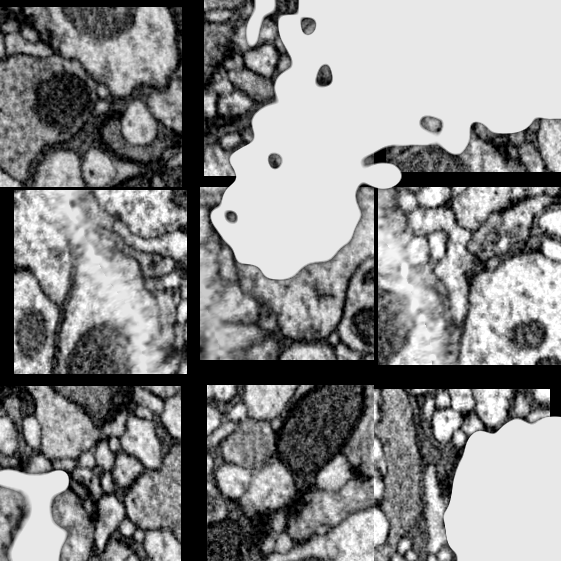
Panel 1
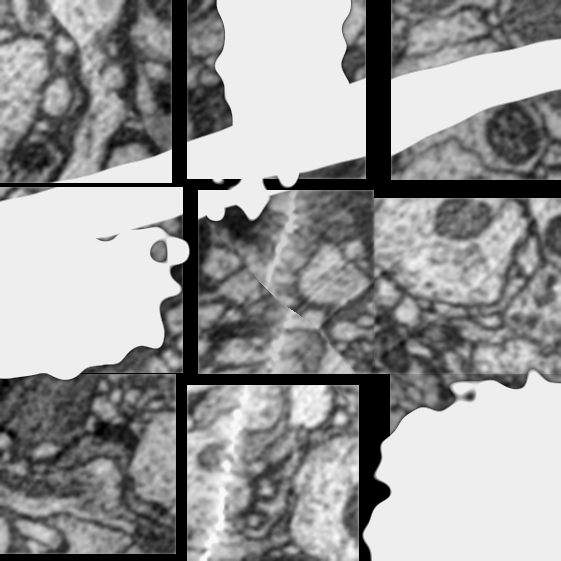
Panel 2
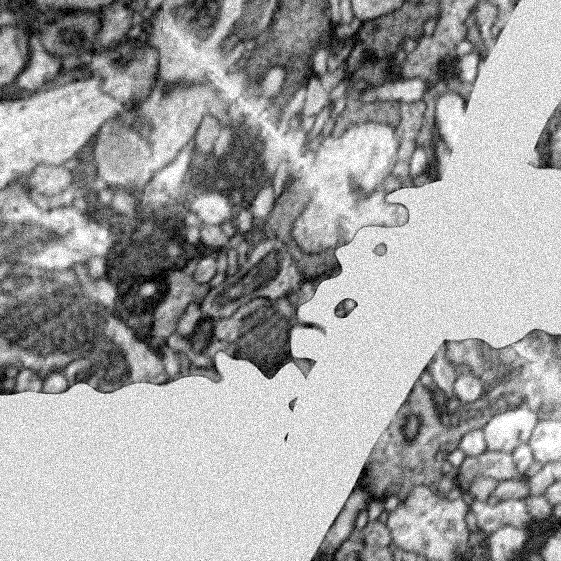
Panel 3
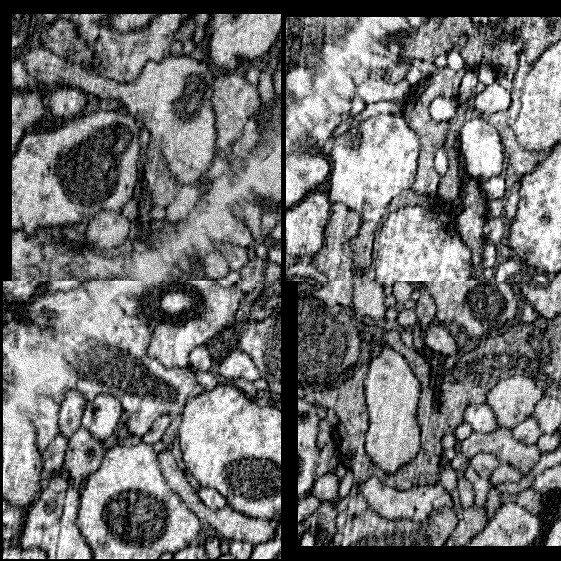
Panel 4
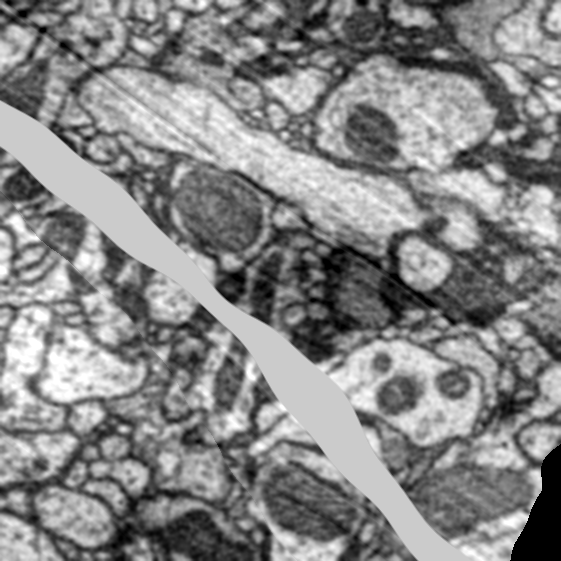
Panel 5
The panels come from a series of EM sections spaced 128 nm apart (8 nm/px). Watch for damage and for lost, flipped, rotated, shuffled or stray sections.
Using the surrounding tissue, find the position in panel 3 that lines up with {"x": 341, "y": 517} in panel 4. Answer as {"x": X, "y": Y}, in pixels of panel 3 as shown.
{"x": 361, "y": 550}

